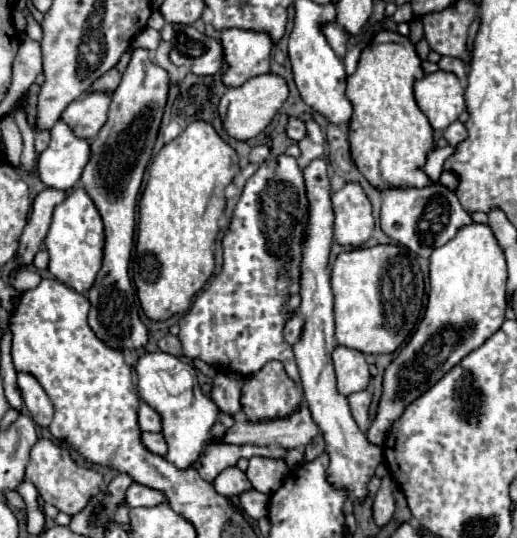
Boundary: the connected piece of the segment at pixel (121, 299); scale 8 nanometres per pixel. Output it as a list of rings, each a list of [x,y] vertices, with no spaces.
[[[144,48],[134,50],[128,68],[122,74],[122,82],[112,94],[108,120],[98,132],[98,136],[90,142],[90,160],[80,178],[86,194],[92,198],[102,216],[106,232],[102,268],[92,288],[88,290],[88,300],[92,304],[88,322],[104,344],[118,350],[142,348],[148,342],[148,330],[142,324],[134,304],[134,290],[128,276],[128,262],[134,244],[136,196],[140,192],[142,176],[152,156],[152,148],[156,144],[164,106],[168,100],[168,88],[170,88],[168,72],[150,60],[148,50]]]

